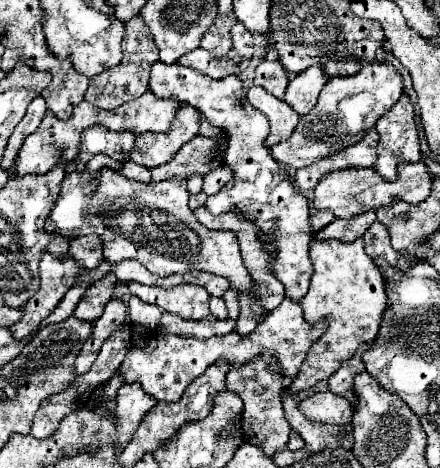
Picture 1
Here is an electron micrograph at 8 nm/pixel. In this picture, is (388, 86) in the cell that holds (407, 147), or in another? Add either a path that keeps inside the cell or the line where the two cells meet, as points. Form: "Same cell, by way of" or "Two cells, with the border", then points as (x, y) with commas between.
Two cells, with the border (375, 128), (376, 122), (386, 112), (388, 112), (388, 110), (392, 108), (394, 104), (396, 104), (396, 102), (402, 97), (402, 94), (404, 93)

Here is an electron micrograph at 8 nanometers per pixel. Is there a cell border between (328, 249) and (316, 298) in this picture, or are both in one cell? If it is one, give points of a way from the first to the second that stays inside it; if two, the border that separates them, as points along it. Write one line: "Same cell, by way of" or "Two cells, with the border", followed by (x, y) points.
Same cell, by way of (332, 286)

